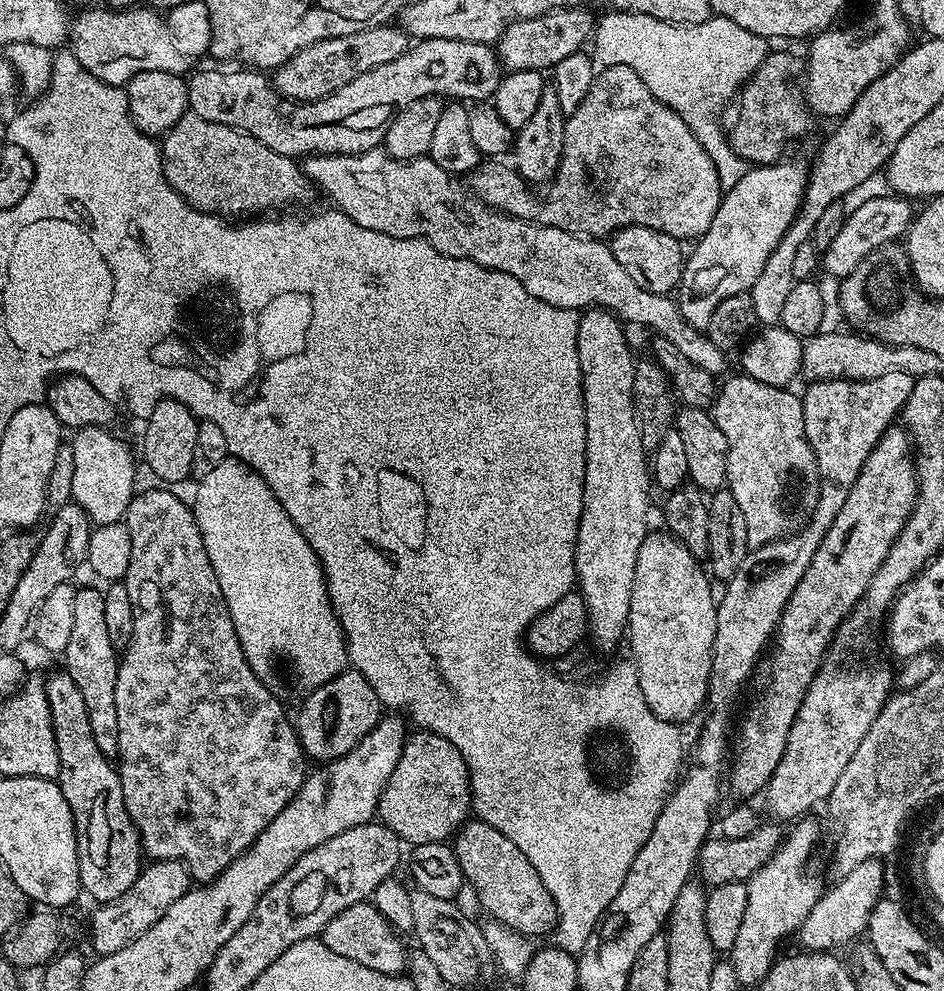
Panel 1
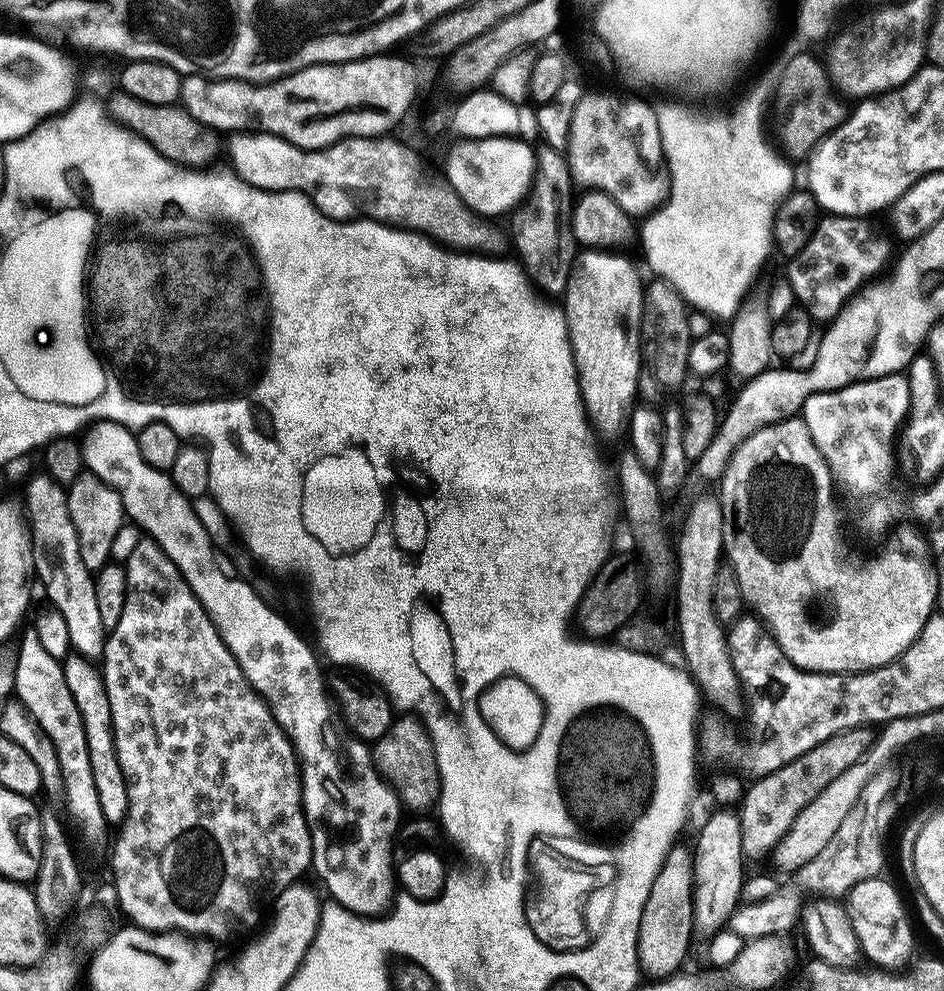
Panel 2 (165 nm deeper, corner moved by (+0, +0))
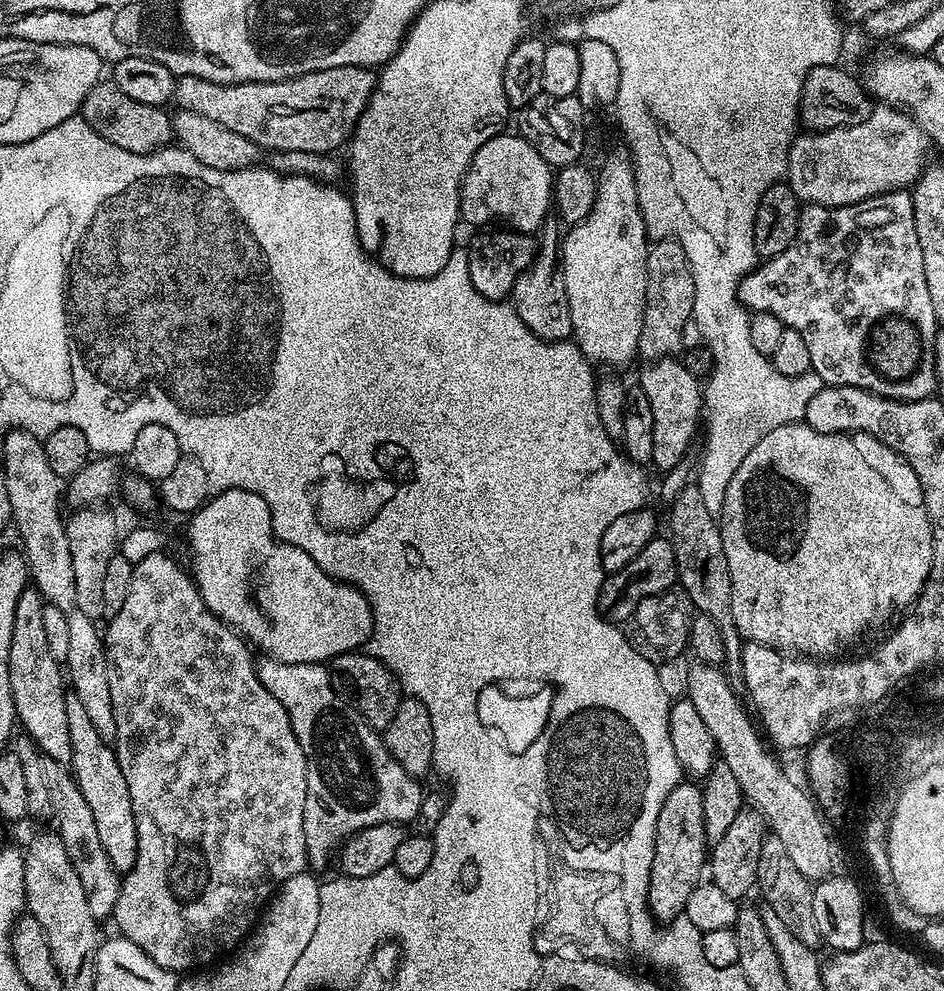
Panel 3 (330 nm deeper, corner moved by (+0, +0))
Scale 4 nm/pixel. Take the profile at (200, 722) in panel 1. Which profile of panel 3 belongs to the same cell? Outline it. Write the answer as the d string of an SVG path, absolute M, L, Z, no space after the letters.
M158 551L132 565L130 594L126 594L122 610L118 610L118 614L107 621L108 629L105 627L102 635L110 678L110 702L116 723L114 747L122 766L122 778L126 778L126 786L130 790L130 802L134 806L134 822L138 830L136 861L129 872L123 873L114 921L120 927L119 935L123 939L137 944L163 968L171 968L173 972L180 974L185 970L211 965L217 958L231 953L257 923L266 901L280 884L286 882L286 878L305 871L308 864L304 833L306 758L292 729L287 710L282 702L278 702L278 698L274 698L274 694L266 690L266 686L262 686L256 673L257 661L252 660L248 653L249 645L244 637L209 610L196 589L196 581L185 569L183 572L170 557L164 555L163 551Z

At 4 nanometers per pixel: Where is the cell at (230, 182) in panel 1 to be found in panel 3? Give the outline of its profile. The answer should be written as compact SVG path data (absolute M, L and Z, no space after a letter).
M111 82L95 84L86 94L80 106L79 115L99 134L114 146L135 156L151 156L153 152L167 148L173 143L172 116L164 113L161 106L150 106L146 102L134 102L126 98L122 90Z

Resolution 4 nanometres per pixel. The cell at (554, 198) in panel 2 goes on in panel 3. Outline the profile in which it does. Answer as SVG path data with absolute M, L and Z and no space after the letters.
M546 232L539 237L535 260L517 276L510 293L510 303L518 318L522 318L522 322L526 322L526 326L538 338L549 342L568 340L572 336L570 302L566 298L563 275L558 274L558 236L556 240L554 233Z

